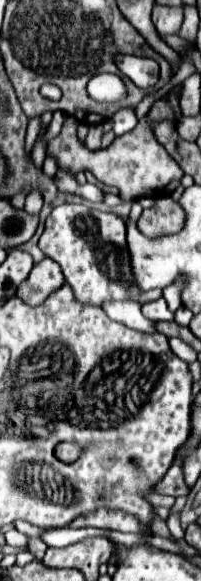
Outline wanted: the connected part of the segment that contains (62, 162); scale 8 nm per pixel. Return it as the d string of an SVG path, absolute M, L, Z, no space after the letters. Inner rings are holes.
M173 93L161 97L151 107L147 117L137 123L135 129L131 129L129 133L121 137L115 137L115 141L107 149L101 149L101 151L89 151L85 145L81 145L75 135L77 121L73 117L65 117L59 137L55 137L47 147L47 155L55 157L57 167L71 175L77 175L79 171L91 171L103 185L117 187L123 201L135 201L141 197L165 197L173 193L175 187L179 187L183 171L179 169L175 159L169 157L163 145L155 141L155 135L151 133L151 129L147 129L147 121L151 121L151 117L171 117L173 121L177 121L181 117L179 99ZM171 183L177 183L177 185L171 185Z

